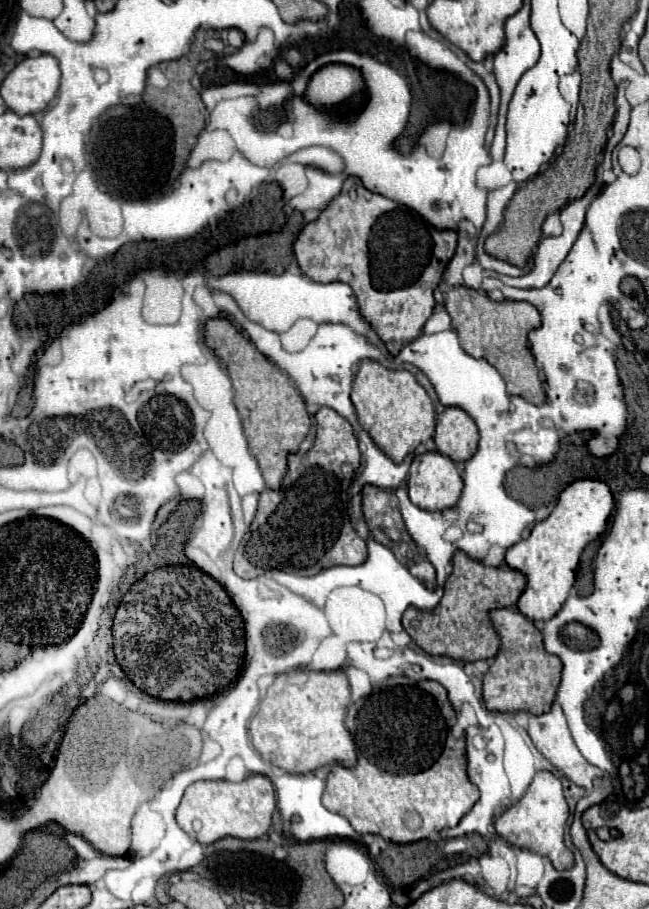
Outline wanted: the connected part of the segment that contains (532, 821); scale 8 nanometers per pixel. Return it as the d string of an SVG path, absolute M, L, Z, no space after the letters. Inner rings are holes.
M537 772L529 784L525 796L509 806L497 820L495 830L501 838L519 848L535 848L539 854L547 854L557 870L567 870L573 866L573 854L563 842L563 830L569 816L569 808L563 796L561 780L551 772Z

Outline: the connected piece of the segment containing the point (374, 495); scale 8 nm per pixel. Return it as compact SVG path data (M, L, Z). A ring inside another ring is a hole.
M365 484L363 486L363 518L373 538L379 544L391 548L395 558L403 562L407 568L413 568L415 560L417 562L421 560L419 550L403 524L399 502L393 492Z

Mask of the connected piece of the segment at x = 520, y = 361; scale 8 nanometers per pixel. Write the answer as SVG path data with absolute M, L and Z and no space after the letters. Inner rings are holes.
M455 286L445 294L445 308L453 320L463 350L469 356L485 358L491 366L495 366L497 372L503 376L509 394L517 394L537 406L545 402L547 396L539 378L539 370L535 366L535 358L529 352L529 342L527 342L527 334L533 328L539 328L541 324L541 316L535 306L527 302L511 302L511 300L493 302L487 294L479 290L467 286Z

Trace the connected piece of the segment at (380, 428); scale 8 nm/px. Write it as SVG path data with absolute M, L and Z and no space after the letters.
M365 360L355 376L351 400L357 410L357 420L375 444L397 464L413 452L421 442L429 440L435 432L435 410L427 392L417 384L415 376L407 370L387 370L373 360Z

